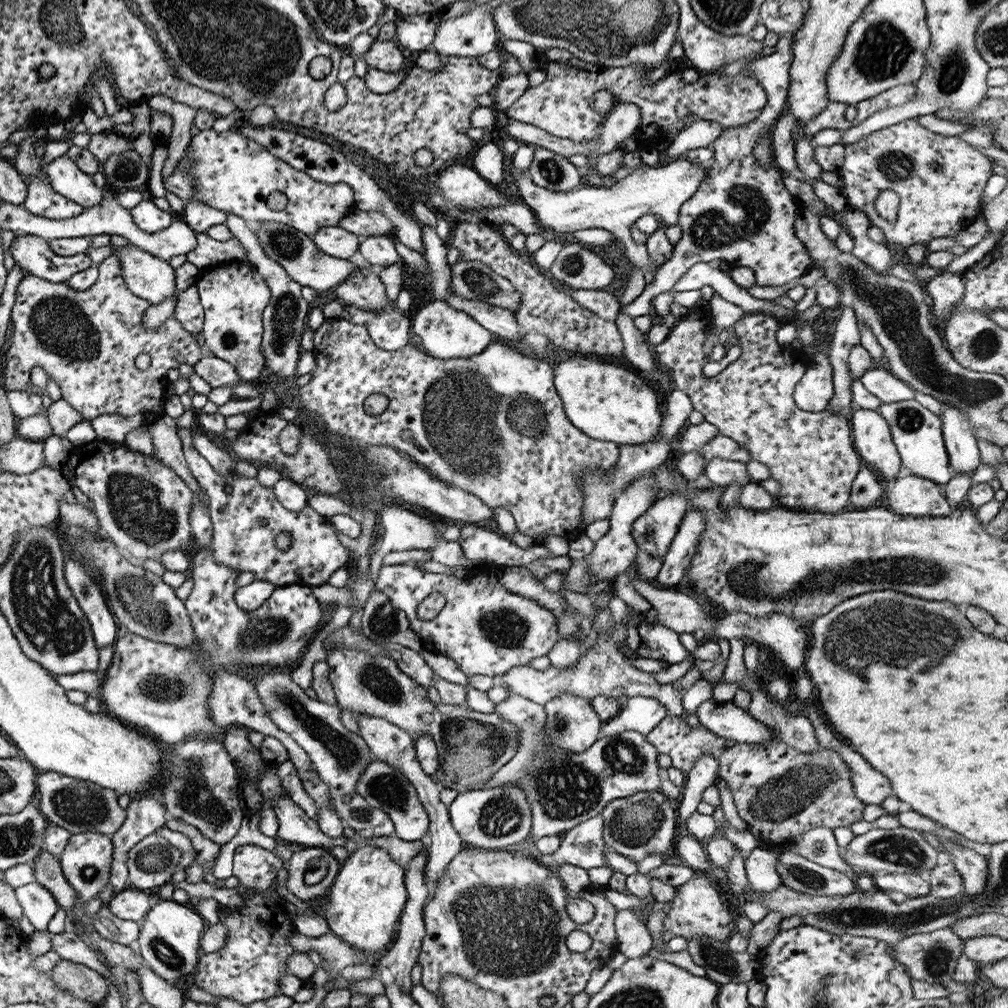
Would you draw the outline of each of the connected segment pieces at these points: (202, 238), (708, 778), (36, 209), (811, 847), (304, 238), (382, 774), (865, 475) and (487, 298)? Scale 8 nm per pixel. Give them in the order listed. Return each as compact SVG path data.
M204 232L196 233L196 246L187 252L186 261L196 266L200 272L211 271L231 262L247 262L247 253L236 236L227 241L214 241Z
M701 754L685 773L685 782L681 786L678 802L680 829L686 824L687 818L695 811L695 806L701 802L701 797L707 794L709 787L717 776L717 760L709 754Z
M35 146L34 153L39 157L41 172L35 176L29 176L26 181L27 194L22 203L24 210L27 210L32 216L42 217L49 220L61 220L74 218L81 214L81 206L66 200L61 194L57 194L52 188L45 173L45 162L43 162L43 149L41 146Z
M818 827L801 835L799 841L788 851L802 856L805 860L811 860L819 866L838 870L855 880L858 876L857 872L849 866L849 863L845 862L845 859L841 858L837 849L832 830Z
M261 222L255 237L257 237L265 256L278 262L293 281L301 286L309 286L316 292L333 289L345 278L349 278L351 274L361 270L361 266L355 265L347 259L333 258L328 254L323 254L317 249L310 236L287 226L287 224L281 224L281 222Z
M373 758L365 766L361 776L357 778L355 792L373 810L379 809L389 816L397 838L411 842L411 840L421 840L426 836L429 818L427 818L427 814L417 798L413 785L400 772L393 770L385 762Z
M860 464L860 468L851 481L849 489L849 504L854 508L873 507L873 504L881 498L886 485L881 478L865 464Z
M454 257L449 264L451 276L448 290L450 292L465 300L479 300L491 306L507 308L513 313L521 306L521 298L515 287L485 264L477 260L458 260Z

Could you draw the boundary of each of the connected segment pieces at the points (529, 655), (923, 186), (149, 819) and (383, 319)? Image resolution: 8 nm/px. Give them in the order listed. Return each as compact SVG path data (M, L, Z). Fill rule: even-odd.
M411 563L381 565L377 572L377 580L374 582L374 590L385 594L390 604L406 615L410 628L419 638L423 638L425 645L429 643L436 647L437 652L449 656L466 677L477 674L496 678L510 668L527 665L531 659L546 655L558 638L556 620L550 611L533 599L512 594L501 588L496 570L496 565L491 566L490 570L484 566L471 569L467 571L467 580L465 580L465 578L449 577L446 574L423 572L415 569ZM430 593L441 594L445 602L442 610L432 620L423 621L417 618L416 609L419 602Z
M907 119L845 146L843 162L835 171L841 178L841 188L847 192L848 208L863 212L870 226L877 226L885 240L908 247L917 243L928 244L932 238L939 236L950 237L974 222L981 213L981 193L987 179L993 173L992 167L987 156L977 153L958 136L942 136L921 127L915 119ZM883 190L893 190L899 196L897 219L893 224L887 224L874 208L875 198Z
M149 792L139 795L141 795L141 798L135 798L128 802L125 820L123 820L119 829L110 835L113 853L111 853L111 873L109 873L106 886L109 886L109 890L113 893L121 892L121 890L127 888L128 870L126 860L128 850L135 846L143 837L159 830L167 822L168 815L163 805L157 803L155 799L149 796Z
M331 299L322 308L324 318L345 319L353 324L365 325L372 344L385 351L395 351L409 342L409 319L390 303L383 312L365 312Z

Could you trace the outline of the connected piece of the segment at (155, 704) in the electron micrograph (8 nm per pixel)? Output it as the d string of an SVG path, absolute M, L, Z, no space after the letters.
M201 489L201 496L199 498L192 498L191 502L191 510L189 510L189 524L191 527L191 532L193 538L195 538L195 544L199 545L199 551L195 556L191 558L190 569L191 569L191 581L193 582L193 586L191 588L191 592L189 592L189 596L183 600L183 607L186 611L186 616L190 625L191 633L193 633L193 638L195 638L195 642L197 645L193 645L193 647L175 647L173 644L167 644L162 642L155 642L149 640L148 638L143 638L139 636L136 632L130 632L124 635L123 637L119 637L115 640L114 646L111 654L111 664L106 668L105 672L102 675L102 684L99 686L99 689L92 694L93 696L99 699L99 703L105 706L106 713L111 715L112 717L117 717L119 721L123 724L127 724L132 728L138 728L138 730L142 730L143 733L149 734L152 738L155 738L157 741L164 742L171 746L171 744L181 743L185 741L187 738L191 738L191 736L197 736L198 734L209 734L218 732L219 730L225 730L226 728L217 728L217 725L211 721L211 715L209 715L209 707L207 707L207 700L209 699L209 694L212 694L212 683L214 682L213 670L217 668L217 670L225 670L225 672L231 672L231 674L240 675L243 678L249 678L246 676L251 672L251 670L265 669L269 668L287 668L287 670L294 670L299 666L301 662L301 658L303 658L303 652L307 649L307 646L312 642L314 635L317 634L321 628L328 622L326 618L326 606L320 604L310 592L309 586L305 585L285 585L283 587L276 587L273 590L273 593L263 601L263 603L257 608L248 608L242 607L238 605L238 601L236 601L236 593L238 590L236 589L236 574L228 568L225 564L220 564L213 559L213 552L210 550L211 540L211 521L209 518L209 498L207 498L207 494L205 494L205 490Z

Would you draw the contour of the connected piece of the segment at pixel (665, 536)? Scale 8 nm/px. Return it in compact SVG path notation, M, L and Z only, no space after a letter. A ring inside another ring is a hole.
M669 494L657 498L631 524L631 538L637 551L662 560L687 509L685 496Z

